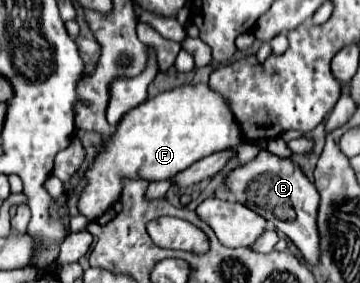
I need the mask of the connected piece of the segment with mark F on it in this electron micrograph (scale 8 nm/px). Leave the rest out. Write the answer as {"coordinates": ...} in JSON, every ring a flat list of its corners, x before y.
{"coordinates":[[188,84,162,92,122,118,122,124,118,124,114,136,86,172,88,186,80,196,78,210,88,220,96,220,120,198,122,178,146,178,150,182,174,178,194,162,214,152,236,148,240,142,240,126,228,108,228,100,208,84]]}

